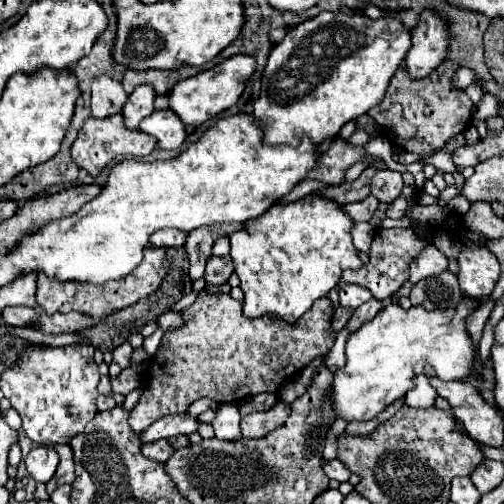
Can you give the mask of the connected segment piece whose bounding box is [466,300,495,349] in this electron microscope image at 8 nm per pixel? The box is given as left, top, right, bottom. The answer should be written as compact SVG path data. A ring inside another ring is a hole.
M488 300L483 303L480 308L474 311L466 318L466 327L471 335L475 347L478 349L482 332L487 319L494 307L495 303Z

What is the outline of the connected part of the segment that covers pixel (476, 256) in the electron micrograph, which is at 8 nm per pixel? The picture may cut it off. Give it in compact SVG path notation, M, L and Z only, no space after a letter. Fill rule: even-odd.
M485 246L463 248L457 256L461 290L473 298L485 298L493 292L501 278L501 266L497 256Z

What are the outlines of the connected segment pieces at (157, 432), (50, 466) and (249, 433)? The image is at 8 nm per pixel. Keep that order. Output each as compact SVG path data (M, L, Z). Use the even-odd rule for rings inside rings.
M173 414L173 416L165 416L165 418L157 420L155 424L151 424L141 434L141 442L155 442L161 438L191 434L195 430L197 430L197 418L193 418L191 414Z
M37 446L25 458L25 466L37 482L47 482L55 474L57 464L59 464L59 456L51 446Z
M277 402L273 408L265 412L253 412L241 420L241 432L245 438L263 438L273 432L277 426L283 426L291 414L291 406L285 402Z

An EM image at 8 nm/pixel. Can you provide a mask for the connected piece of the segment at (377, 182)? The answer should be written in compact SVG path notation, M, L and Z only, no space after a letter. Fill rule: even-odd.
M379 170L371 180L371 194L385 204L391 204L403 190L403 180L399 172Z

